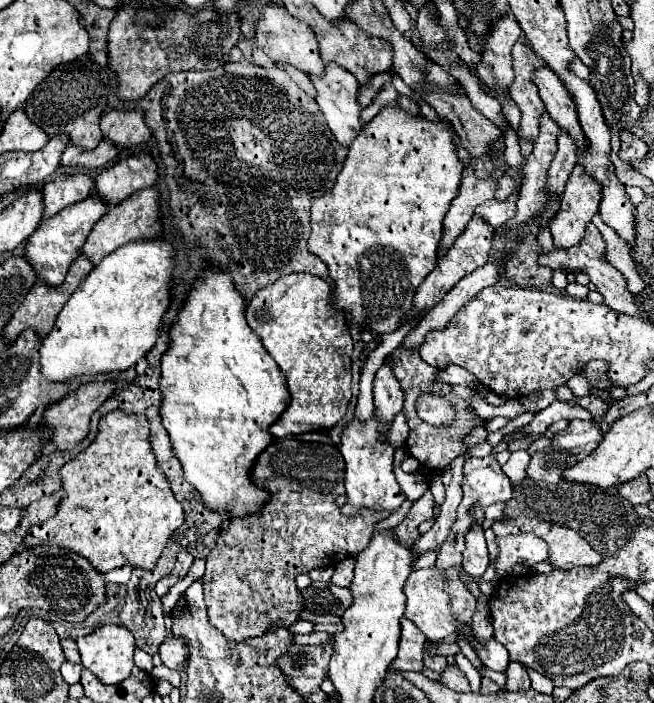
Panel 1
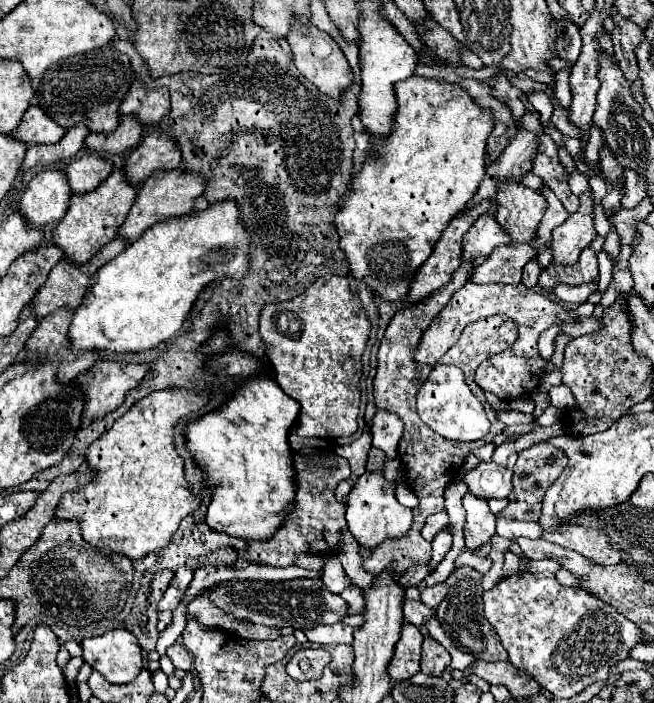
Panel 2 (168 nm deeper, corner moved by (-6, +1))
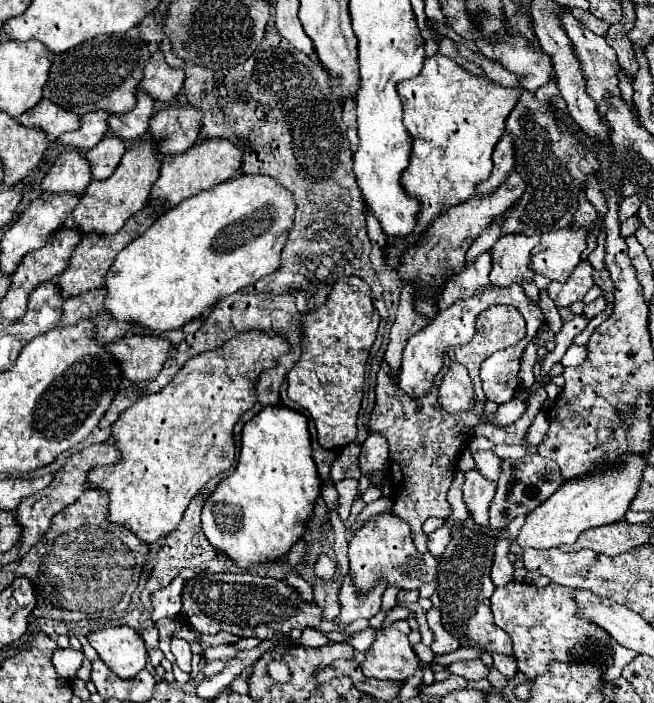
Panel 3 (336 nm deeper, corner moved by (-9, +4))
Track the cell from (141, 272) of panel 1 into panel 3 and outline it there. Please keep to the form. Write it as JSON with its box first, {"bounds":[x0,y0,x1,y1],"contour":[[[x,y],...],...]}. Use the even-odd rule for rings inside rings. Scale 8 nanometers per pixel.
{"bounds":[104,176,292,334],"contour":[[[236,176],[180,202],[116,256],[104,280],[104,308],[108,316],[114,316],[118,322],[142,326],[154,334],[182,328],[202,316],[218,298],[254,284],[280,266],[280,250],[292,226],[292,216],[292,194],[274,184],[270,176]]]}

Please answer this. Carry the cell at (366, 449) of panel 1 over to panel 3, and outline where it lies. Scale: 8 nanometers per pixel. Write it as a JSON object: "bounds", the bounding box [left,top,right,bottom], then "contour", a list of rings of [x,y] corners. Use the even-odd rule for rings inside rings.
{"bounds":[348,510,436,592],"contour":[[[390,510],[370,516],[348,542],[350,572],[354,576],[356,588],[368,592],[376,580],[384,578],[388,586],[398,586],[402,590],[420,588],[424,582],[436,580],[436,558],[432,554],[420,554],[410,538],[410,526],[406,520],[394,516]]]}

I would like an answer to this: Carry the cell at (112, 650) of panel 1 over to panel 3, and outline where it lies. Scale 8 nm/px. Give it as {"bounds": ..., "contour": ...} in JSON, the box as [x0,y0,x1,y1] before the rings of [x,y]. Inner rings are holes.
{"bounds":[88,626,148,678],"contour":[[[130,626],[92,632],[88,634],[88,642],[104,660],[104,664],[120,678],[134,678],[148,664],[144,640]]]}

